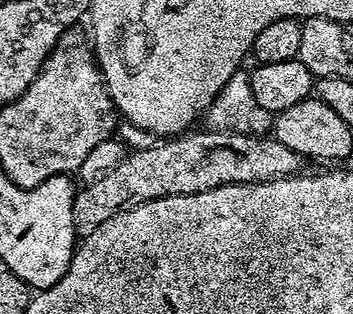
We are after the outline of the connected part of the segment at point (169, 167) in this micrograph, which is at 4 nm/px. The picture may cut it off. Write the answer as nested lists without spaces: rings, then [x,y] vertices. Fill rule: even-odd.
[[[185,131],[180,135],[161,139],[158,145],[137,149],[130,157],[113,165],[98,181],[93,181],[77,194],[77,227],[82,234],[91,232],[99,223],[107,223],[115,215],[131,207],[139,207],[148,201],[195,195],[218,189],[224,185],[246,185],[278,181],[280,177],[292,177],[302,172],[301,154],[283,147],[272,136],[253,136],[249,133]]]

